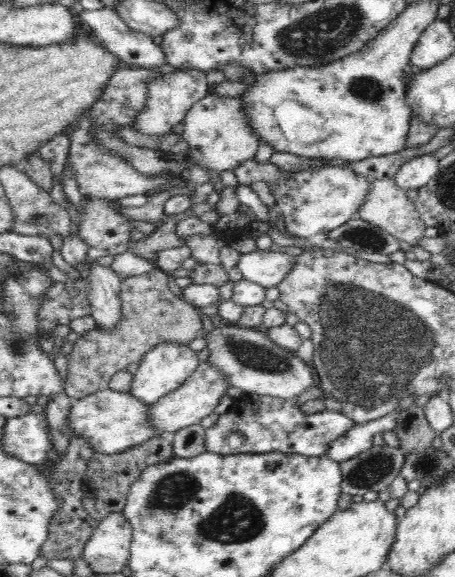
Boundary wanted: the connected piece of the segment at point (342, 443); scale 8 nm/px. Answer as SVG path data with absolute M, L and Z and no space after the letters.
M395 409L377 420L367 421L367 424L355 425L347 429L343 436L338 436L329 443L326 455L340 463L368 451L373 446L374 434L394 430L400 412Z

